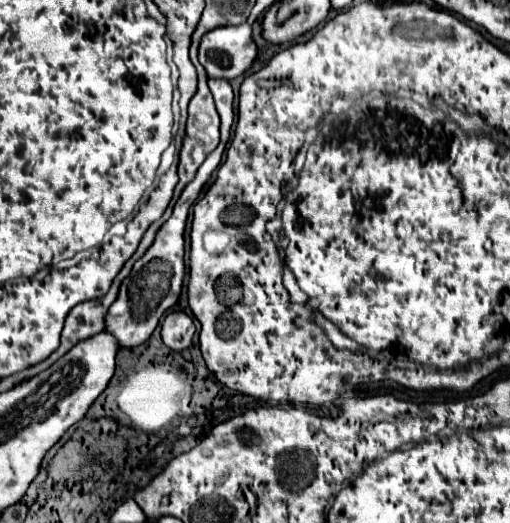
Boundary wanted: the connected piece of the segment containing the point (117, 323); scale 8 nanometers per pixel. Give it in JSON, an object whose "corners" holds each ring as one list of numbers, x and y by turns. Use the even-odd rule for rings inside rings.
{"corners":[[208,79,208,85,210,85,210,91,212,91,214,101,216,101,216,111,218,111,218,115,222,119,222,125,220,125,222,139,220,139,220,145,206,157,204,165,200,165,194,181,188,183,186,189,182,191,180,199,174,205,172,217,160,227,160,231,156,235,156,241,152,243,148,253,144,253,144,257,134,263,128,279,122,281,118,297,110,305,110,309,108,309,106,317,104,317,104,331,110,333,112,337,116,337,120,349,132,349,132,347,144,345,148,341,148,337,152,335,152,331,156,329,160,317,172,305,176,305,176,301,180,297,182,279,184,279,184,229,186,229,186,217,188,217,190,207,196,203,200,189,210,179,212,171,218,167,218,163,222,159,222,153,226,149,226,143,230,139,232,123,234,123,234,109,232,109,234,93,232,93,232,85,228,81,224,81,224,79]]}

